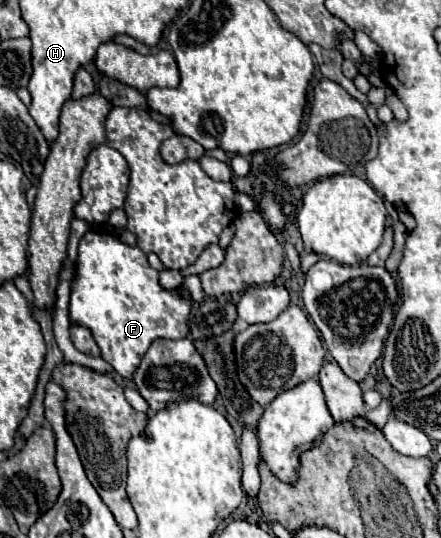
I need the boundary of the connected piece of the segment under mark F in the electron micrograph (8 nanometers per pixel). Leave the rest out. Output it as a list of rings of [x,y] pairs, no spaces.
[[[90,230],[82,236],[76,260],[76,272],[70,286],[70,324],[84,326],[92,332],[102,358],[112,364],[112,368],[126,380],[132,380],[132,372],[138,368],[148,346],[156,338],[186,338],[188,336],[188,316],[192,310],[192,300],[176,296],[174,290],[162,290],[158,284],[158,272],[150,268],[146,254],[138,246],[128,246],[116,236],[106,232]]]

